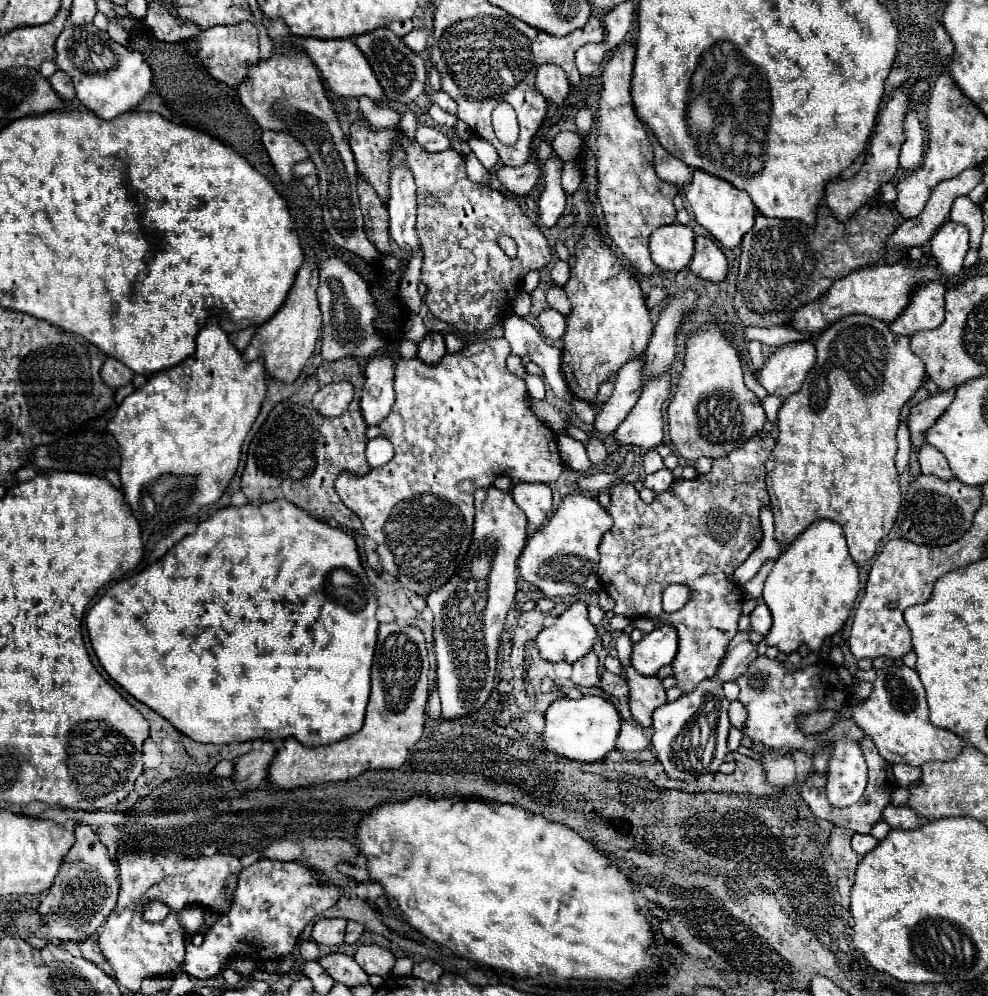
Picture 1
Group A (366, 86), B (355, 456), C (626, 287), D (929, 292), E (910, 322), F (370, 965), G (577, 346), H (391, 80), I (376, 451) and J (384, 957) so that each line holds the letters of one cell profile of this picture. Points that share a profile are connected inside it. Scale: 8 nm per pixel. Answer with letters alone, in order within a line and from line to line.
A
B
C G
D E
F J
H
I

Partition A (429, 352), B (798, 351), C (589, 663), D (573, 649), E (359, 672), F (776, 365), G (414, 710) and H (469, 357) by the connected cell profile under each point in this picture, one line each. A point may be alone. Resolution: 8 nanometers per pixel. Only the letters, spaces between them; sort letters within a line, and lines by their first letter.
A
B F
C
D
E
G
H

